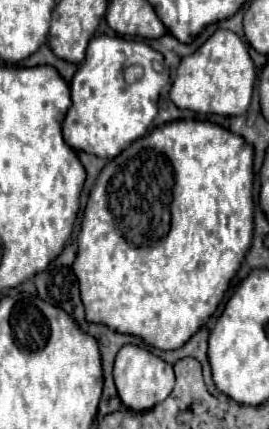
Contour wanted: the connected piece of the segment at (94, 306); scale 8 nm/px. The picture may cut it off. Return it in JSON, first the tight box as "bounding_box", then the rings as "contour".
{"bounding_box":[73,121,253,351],"contour":[[[173,121],[167,125],[161,125],[153,129],[149,135],[141,137],[141,141],[135,141],[125,149],[125,153],[117,155],[113,161],[105,165],[101,175],[97,177],[89,201],[83,213],[81,231],[77,237],[77,259],[73,263],[73,273],[79,281],[81,301],[85,305],[85,315],[89,323],[101,323],[111,327],[117,333],[127,333],[139,337],[143,343],[169,351],[179,349],[185,345],[193,333],[199,331],[199,327],[215,313],[217,305],[221,303],[231,279],[235,277],[237,269],[241,267],[249,245],[253,237],[253,147],[239,135],[213,125],[209,121]]]}

